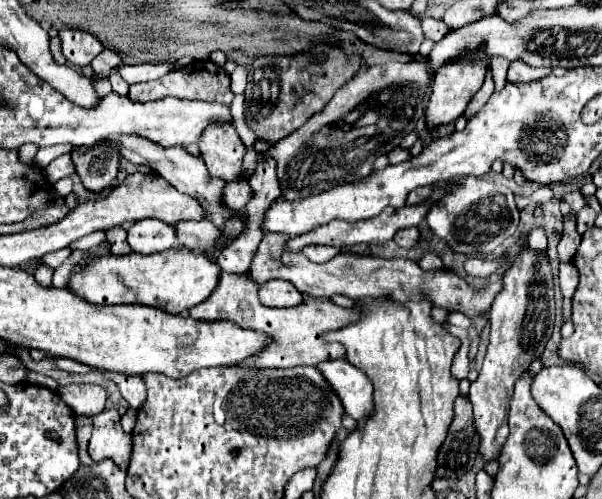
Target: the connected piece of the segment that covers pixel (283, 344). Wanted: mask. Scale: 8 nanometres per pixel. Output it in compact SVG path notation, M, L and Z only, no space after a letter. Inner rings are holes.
M220 274L220 286L216 286L216 290L212 292L212 298L208 298L208 302L194 306L190 310L190 316L194 320L206 320L206 322L214 322L214 320L232 320L236 322L240 328L248 328L248 330L262 330L272 338L272 344L268 344L264 350L260 350L258 354L246 358L244 362L240 362L240 368L294 368L300 364L310 364L310 366L318 366L324 360L336 360L336 358L344 358L344 346L336 344L336 342L326 342L322 338L324 332L328 330L336 330L342 328L350 322L354 322L356 318L360 318L358 310L352 308L340 308L336 304L332 304L330 300L304 300L300 306L292 306L292 308L266 308L260 304L258 300L258 292L256 292L256 284L252 278L240 278L236 274Z

